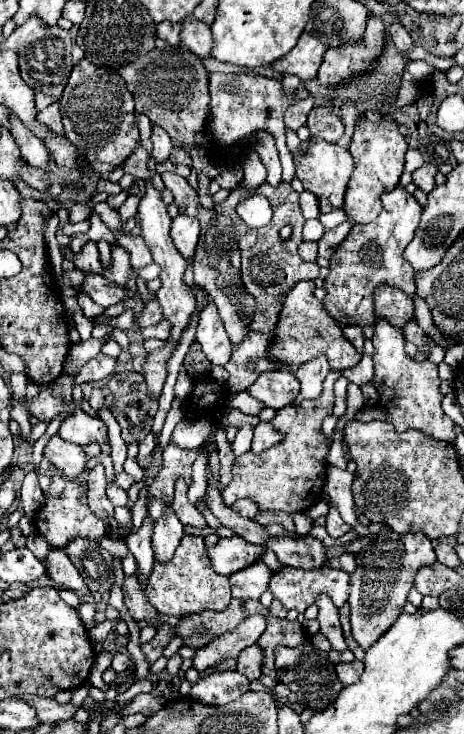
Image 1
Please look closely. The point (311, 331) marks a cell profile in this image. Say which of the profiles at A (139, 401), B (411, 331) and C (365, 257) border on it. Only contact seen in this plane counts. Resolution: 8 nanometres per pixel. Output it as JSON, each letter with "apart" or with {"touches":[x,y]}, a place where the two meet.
{"A":"apart","B":"apart","C":{"touches":[331,315]}}

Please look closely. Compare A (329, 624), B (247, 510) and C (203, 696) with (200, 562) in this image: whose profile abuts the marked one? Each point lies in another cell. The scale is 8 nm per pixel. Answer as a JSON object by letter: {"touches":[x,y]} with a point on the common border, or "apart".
{"A":"apart","B":"apart","C":"apart"}

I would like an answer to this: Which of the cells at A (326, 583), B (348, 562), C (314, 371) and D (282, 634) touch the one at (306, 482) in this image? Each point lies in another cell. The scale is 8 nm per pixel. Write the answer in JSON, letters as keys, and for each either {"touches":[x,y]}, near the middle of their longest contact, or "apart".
{"A":"apart","B":"apart","C":{"touches":[313,399]},"D":"apart"}

